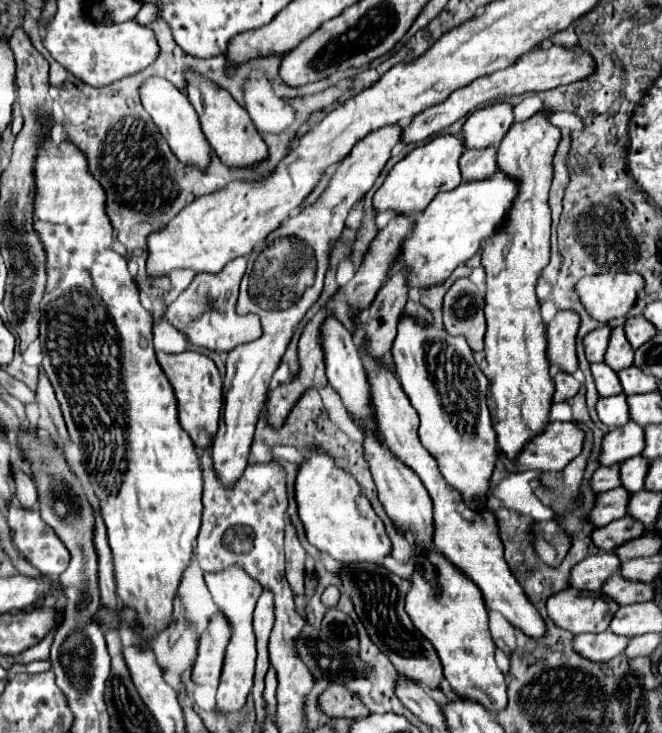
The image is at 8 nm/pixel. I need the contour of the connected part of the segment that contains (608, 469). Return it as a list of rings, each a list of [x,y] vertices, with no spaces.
[[[619,464],[615,466],[601,466],[595,470],[591,478],[591,490],[593,492],[605,492],[619,486]]]

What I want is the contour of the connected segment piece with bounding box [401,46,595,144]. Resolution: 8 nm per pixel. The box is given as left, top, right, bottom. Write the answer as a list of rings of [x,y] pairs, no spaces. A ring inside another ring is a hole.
[[[553,46],[549,52],[543,50],[531,50],[527,54],[521,54],[521,58],[503,70],[497,70],[495,74],[483,76],[475,82],[471,82],[469,86],[455,90],[447,102],[441,102],[437,106],[431,106],[427,110],[423,110],[421,114],[417,114],[409,124],[403,126],[401,130],[401,144],[411,144],[411,142],[423,142],[429,136],[441,132],[443,128],[451,126],[453,122],[457,122],[461,116],[467,116],[469,112],[473,112],[475,108],[489,104],[493,100],[501,100],[501,98],[509,98],[509,96],[519,96],[519,94],[527,94],[527,92],[543,92],[543,90],[551,90],[563,84],[571,84],[577,80],[587,78],[591,72],[595,70],[595,62],[593,58],[581,50],[581,52],[573,52],[567,50],[563,46]]]

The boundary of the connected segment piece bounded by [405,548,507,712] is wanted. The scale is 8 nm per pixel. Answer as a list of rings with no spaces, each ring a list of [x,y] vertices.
[[[431,548],[431,566],[435,566],[435,584],[427,582],[425,574],[423,574],[423,566],[419,566],[419,554],[415,554],[415,568],[413,568],[413,574],[409,578],[411,590],[407,592],[405,610],[411,616],[415,628],[419,628],[419,632],[435,646],[439,660],[443,664],[443,674],[445,674],[447,682],[451,684],[453,692],[461,698],[475,700],[493,712],[503,710],[503,706],[507,706],[507,682],[505,682],[505,676],[495,662],[497,646],[489,634],[487,608],[485,608],[485,602],[481,598],[481,590],[457,566],[447,562],[447,558],[437,554],[433,548]]]

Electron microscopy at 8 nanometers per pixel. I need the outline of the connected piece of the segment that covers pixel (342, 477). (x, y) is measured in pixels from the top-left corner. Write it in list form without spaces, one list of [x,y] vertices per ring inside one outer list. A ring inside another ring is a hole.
[[[313,448],[311,458],[301,462],[295,478],[295,500],[309,544],[331,554],[337,562],[381,564],[391,552],[391,540],[385,534],[385,526],[367,496],[359,490],[357,480],[349,472],[341,470],[325,450]]]

